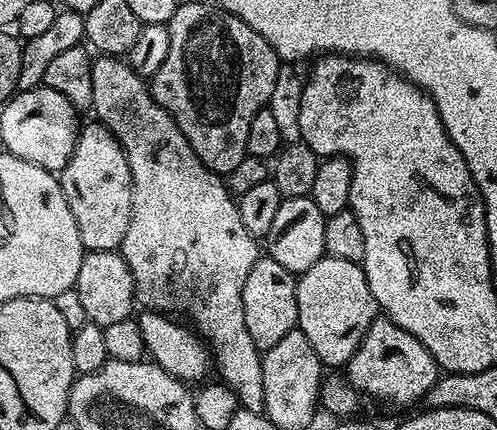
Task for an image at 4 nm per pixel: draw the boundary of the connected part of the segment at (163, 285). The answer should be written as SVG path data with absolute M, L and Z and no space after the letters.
M100 55L93 58L95 118L118 137L130 161L132 174L132 212L126 237L120 246L120 256L126 261L136 286L136 303L149 312L187 321L206 340L214 360L214 371L236 393L241 408L250 413L264 414L266 393L262 393L262 352L250 341L246 316L242 314L242 285L254 261L261 258L258 241L242 225L238 202L227 182L215 175L190 149L190 141L162 105L154 101L145 76L128 66L123 58Z

